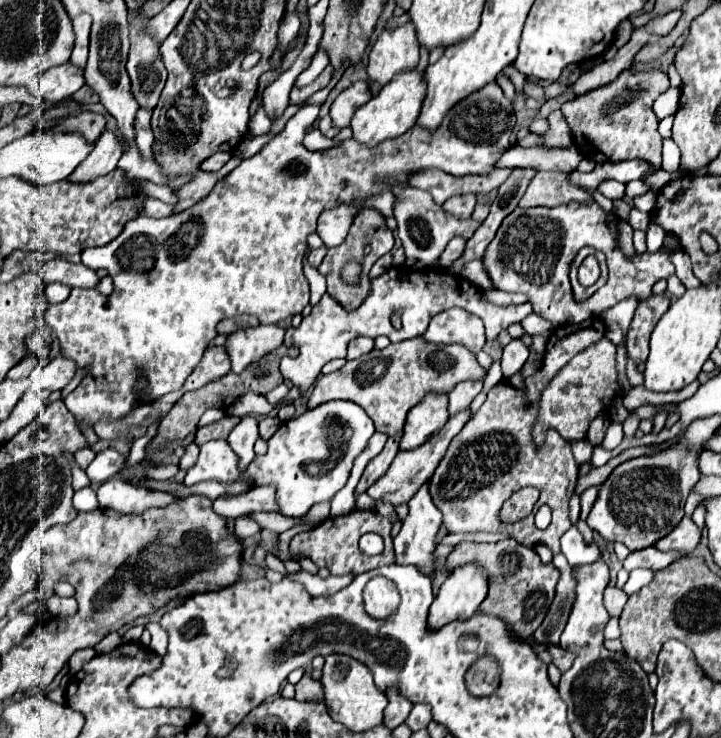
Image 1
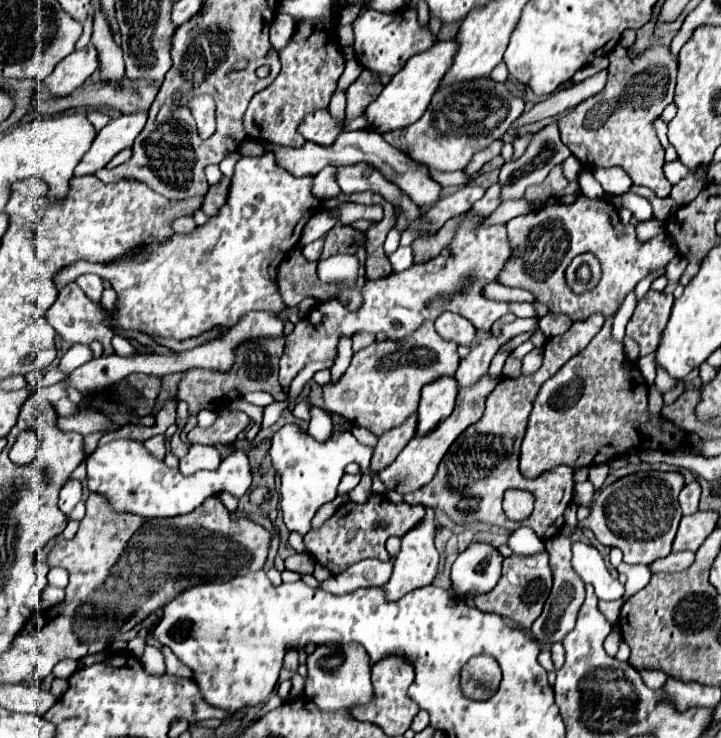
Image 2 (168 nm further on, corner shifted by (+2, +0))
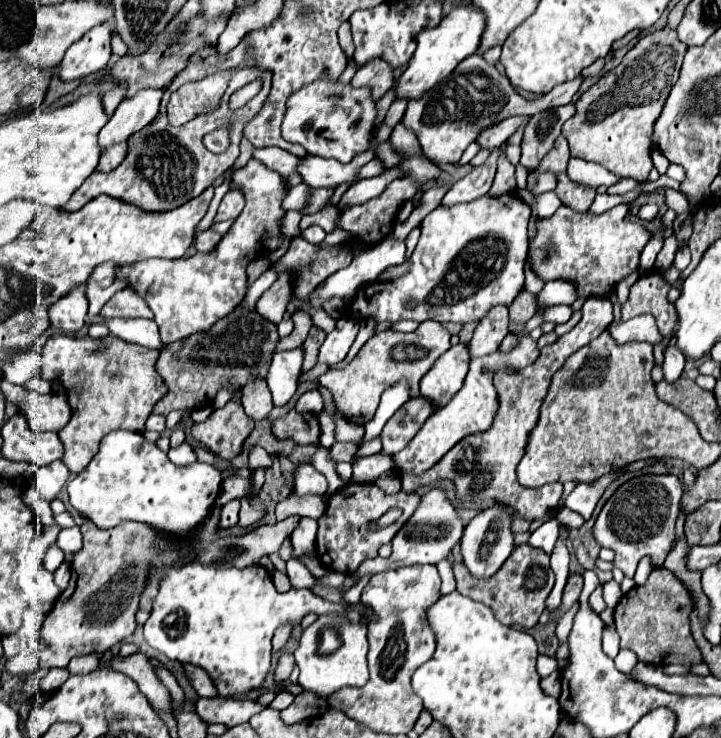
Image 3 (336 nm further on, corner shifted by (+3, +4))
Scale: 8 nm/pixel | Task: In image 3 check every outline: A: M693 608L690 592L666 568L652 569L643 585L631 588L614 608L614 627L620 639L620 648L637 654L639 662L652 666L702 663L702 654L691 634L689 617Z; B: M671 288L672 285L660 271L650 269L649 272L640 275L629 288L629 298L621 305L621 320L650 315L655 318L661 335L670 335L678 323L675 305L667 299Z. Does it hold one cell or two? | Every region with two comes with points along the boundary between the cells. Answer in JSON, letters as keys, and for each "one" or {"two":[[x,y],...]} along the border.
{"A":"one","B":"one"}

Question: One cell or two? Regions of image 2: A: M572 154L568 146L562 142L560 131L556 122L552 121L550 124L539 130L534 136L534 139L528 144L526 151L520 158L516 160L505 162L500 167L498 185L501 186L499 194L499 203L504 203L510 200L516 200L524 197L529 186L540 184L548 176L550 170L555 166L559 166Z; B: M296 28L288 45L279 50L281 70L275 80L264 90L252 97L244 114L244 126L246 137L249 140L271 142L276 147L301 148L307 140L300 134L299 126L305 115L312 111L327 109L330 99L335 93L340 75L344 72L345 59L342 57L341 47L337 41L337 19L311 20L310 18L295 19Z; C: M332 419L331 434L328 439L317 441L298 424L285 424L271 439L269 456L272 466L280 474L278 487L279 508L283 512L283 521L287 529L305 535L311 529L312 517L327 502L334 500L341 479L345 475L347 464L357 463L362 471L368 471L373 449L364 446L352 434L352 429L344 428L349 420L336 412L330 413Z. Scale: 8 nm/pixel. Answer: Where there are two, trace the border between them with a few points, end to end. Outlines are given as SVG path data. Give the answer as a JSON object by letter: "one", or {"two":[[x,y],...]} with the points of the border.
{"A":"one","B":"one","C":"one"}

